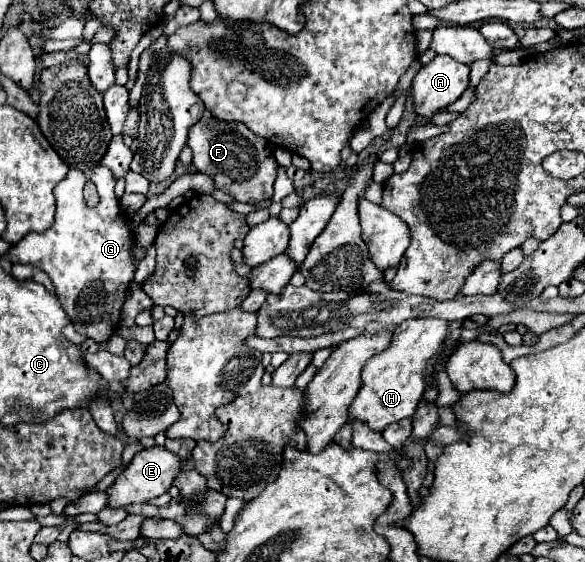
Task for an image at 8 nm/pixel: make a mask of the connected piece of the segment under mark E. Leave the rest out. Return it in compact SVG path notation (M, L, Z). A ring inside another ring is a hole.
M153 446L153 448L141 450L131 460L131 464L125 468L125 472L121 476L117 476L115 484L107 490L109 506L119 508L119 506L133 504L133 500L149 502L149 500L165 494L171 488L171 484L173 484L179 470L181 470L181 458L177 454L173 454L171 450L167 450L165 446Z

